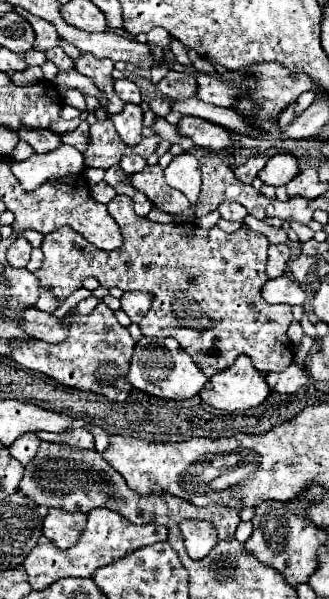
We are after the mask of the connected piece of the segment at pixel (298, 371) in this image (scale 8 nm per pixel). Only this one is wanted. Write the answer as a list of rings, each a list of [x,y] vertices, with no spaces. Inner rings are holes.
[[[291,364],[283,372],[271,372],[271,374],[267,374],[265,382],[277,394],[295,394],[297,390],[301,390],[303,386],[307,386],[309,376],[307,376],[307,372],[305,372],[303,366]]]

